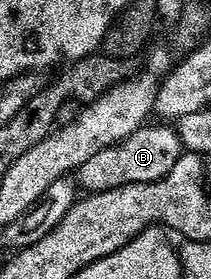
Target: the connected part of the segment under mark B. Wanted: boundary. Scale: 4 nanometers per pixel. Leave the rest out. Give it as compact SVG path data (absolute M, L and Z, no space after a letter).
M153 125L141 126L117 145L108 146L95 152L95 156L90 156L82 166L77 167L75 171L76 185L82 191L98 194L123 184L158 182L160 178L167 176L167 172L171 172L175 160L179 160L179 156L183 153L181 138L172 125Z

